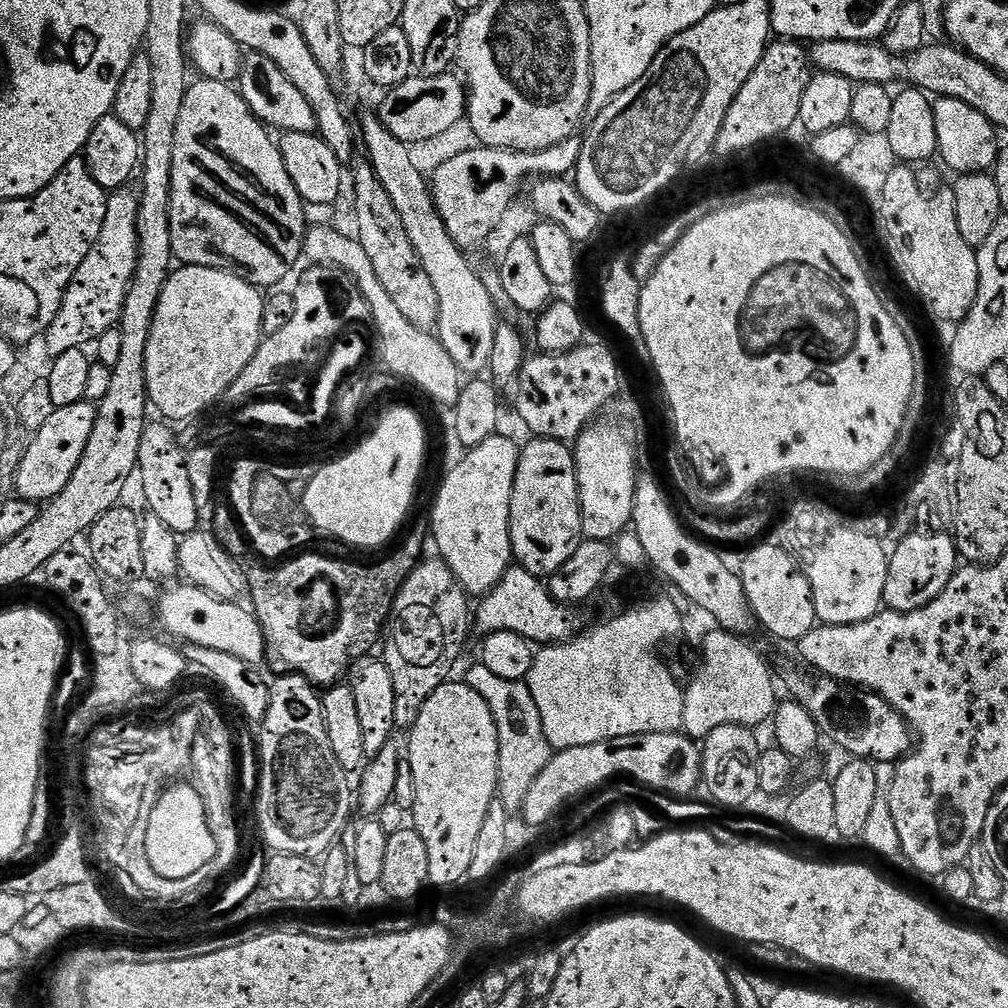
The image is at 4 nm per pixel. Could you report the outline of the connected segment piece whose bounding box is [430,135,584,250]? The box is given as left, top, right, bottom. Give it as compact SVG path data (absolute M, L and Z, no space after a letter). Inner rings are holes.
M575 135L558 142L558 146L550 146L537 152L511 152L505 148L481 146L458 154L449 161L443 161L435 172L431 173L430 187L436 209L450 238L454 238L457 246L465 250L471 250L483 240L492 240L502 214L505 214L506 208L521 195L520 187L524 183L527 185L533 178L564 178L575 173L583 145L583 139Z

